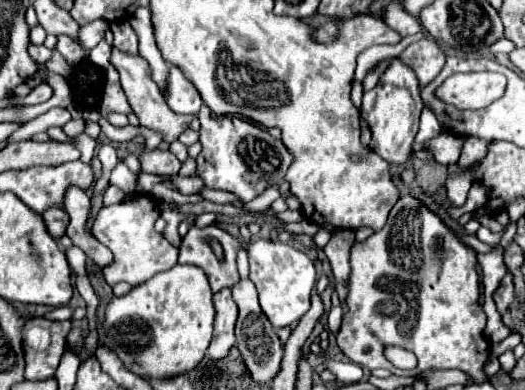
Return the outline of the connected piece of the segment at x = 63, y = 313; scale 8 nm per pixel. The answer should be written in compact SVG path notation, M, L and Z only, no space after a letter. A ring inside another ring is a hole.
M58 307L46 313L46 319L54 319L54 321L62 321L62 319L72 319L74 309L72 307Z

